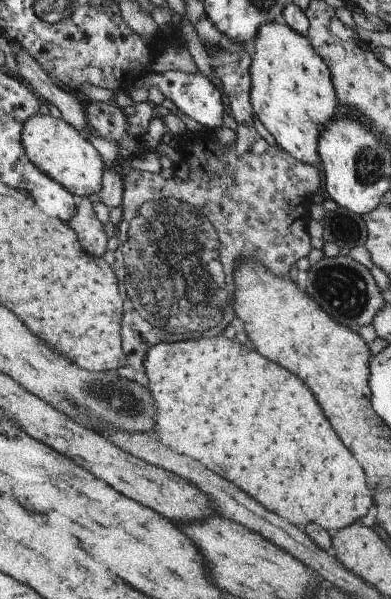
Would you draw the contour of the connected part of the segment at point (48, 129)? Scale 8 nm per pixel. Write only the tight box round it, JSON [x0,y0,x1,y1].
[20,114,103,197]

